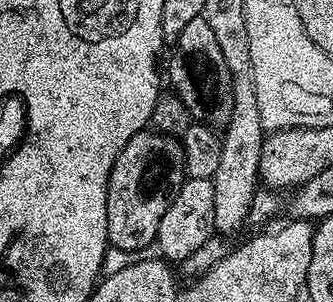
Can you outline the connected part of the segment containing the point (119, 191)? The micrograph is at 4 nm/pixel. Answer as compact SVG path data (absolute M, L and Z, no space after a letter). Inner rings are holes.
M154 128L139 130L121 148L121 156L111 169L107 185L107 241L119 249L139 250L145 248L157 236L157 228L161 224L161 216L165 216L165 208L169 208L172 198L179 191L179 186L185 180L183 168L183 143L178 137L170 134L160 134Z

